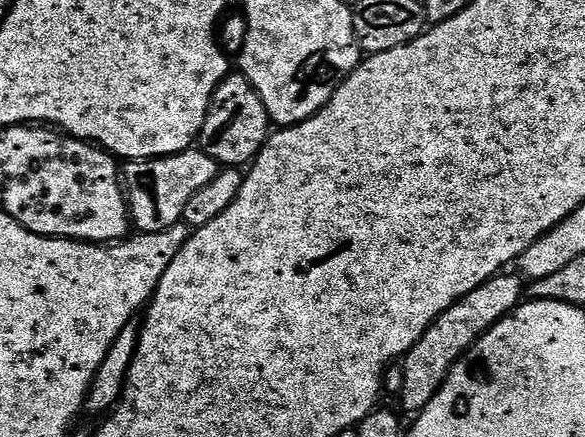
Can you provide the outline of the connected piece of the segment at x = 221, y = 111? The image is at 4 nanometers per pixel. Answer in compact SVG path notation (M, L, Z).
M231 71L211 97L211 106L199 133L199 141L203 152L218 161L220 166L243 167L254 161L255 156L263 150L272 125L265 111L265 103L261 103L249 79L238 71Z

